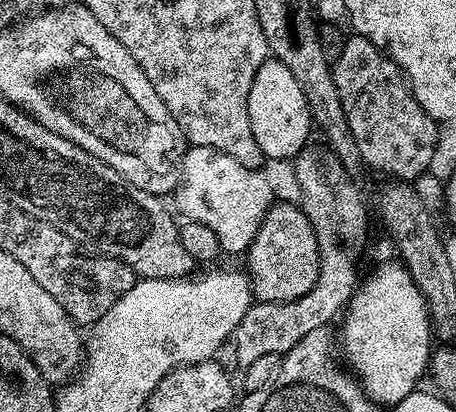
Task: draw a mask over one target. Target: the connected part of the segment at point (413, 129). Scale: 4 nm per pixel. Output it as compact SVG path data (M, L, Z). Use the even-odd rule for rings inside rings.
M350 34L343 54L332 64L335 87L347 125L363 162L394 180L415 181L431 166L439 137L438 122L419 106L401 69L365 36Z

